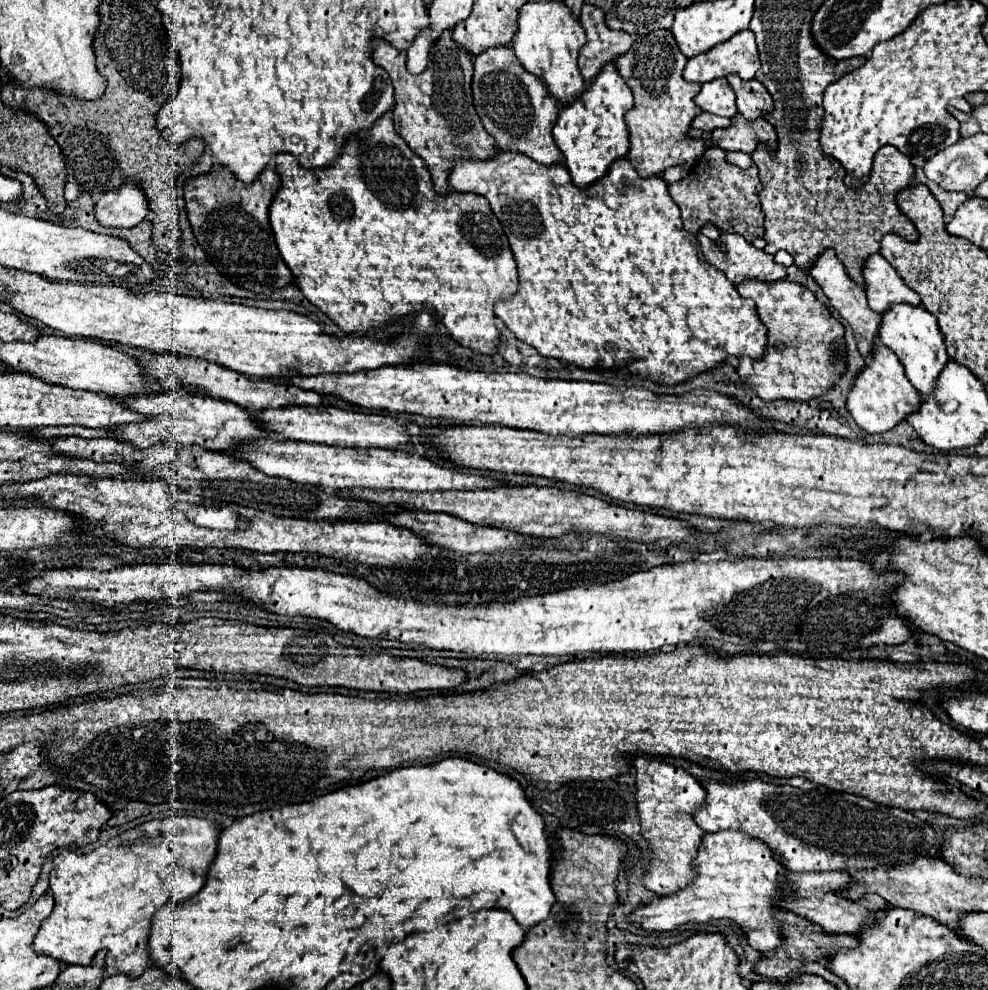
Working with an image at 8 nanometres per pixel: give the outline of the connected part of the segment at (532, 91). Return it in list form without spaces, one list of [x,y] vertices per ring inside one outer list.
[[[492,47],[492,51],[486,51],[478,55],[478,59],[472,59],[474,63],[474,81],[472,81],[472,93],[474,93],[474,107],[484,123],[484,129],[496,139],[498,149],[502,151],[516,151],[524,153],[526,157],[538,161],[540,165],[556,165],[562,163],[562,153],[554,143],[552,127],[558,119],[558,103],[546,93],[546,85],[520,65],[514,51],[510,47]]]

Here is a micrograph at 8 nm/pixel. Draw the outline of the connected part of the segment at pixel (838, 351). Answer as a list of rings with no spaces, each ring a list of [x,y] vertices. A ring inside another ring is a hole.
[[[748,279],[736,289],[742,297],[754,299],[758,317],[768,327],[766,355],[758,361],[740,359],[740,379],[764,401],[810,401],[832,389],[836,381],[846,373],[844,327],[830,315],[826,307],[820,305],[814,293],[786,279],[778,283]]]

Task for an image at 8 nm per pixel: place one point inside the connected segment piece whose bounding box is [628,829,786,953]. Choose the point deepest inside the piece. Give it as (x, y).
(736, 878)

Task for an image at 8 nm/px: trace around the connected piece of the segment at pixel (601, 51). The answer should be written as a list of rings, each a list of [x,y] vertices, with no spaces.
[[[584,5],[580,23],[586,31],[588,43],[580,51],[578,67],[584,81],[592,81],[602,71],[604,65],[614,63],[618,57],[630,51],[632,37],[624,31],[610,31],[598,7]]]

